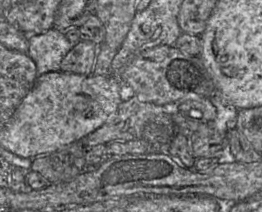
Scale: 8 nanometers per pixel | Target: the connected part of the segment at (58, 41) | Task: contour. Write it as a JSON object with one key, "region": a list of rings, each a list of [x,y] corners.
{"region":[[[51,29],[30,35],[28,55],[35,62],[37,74],[60,70],[65,55],[75,46],[58,29]]]}

